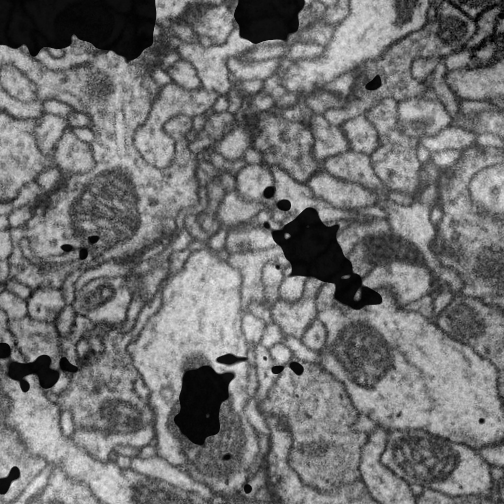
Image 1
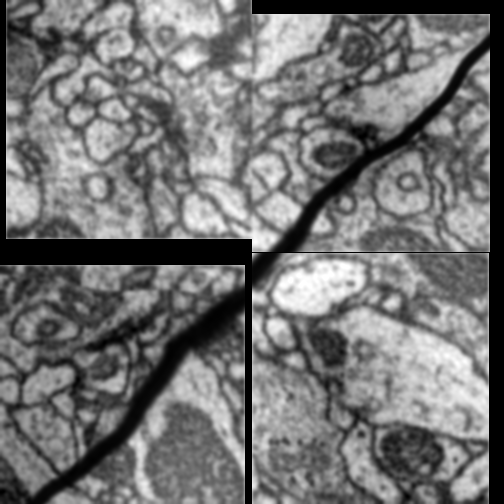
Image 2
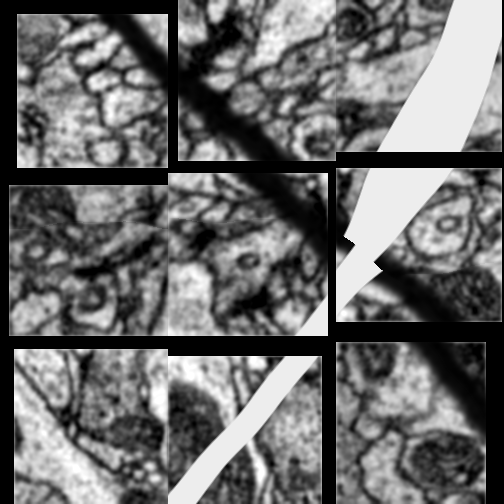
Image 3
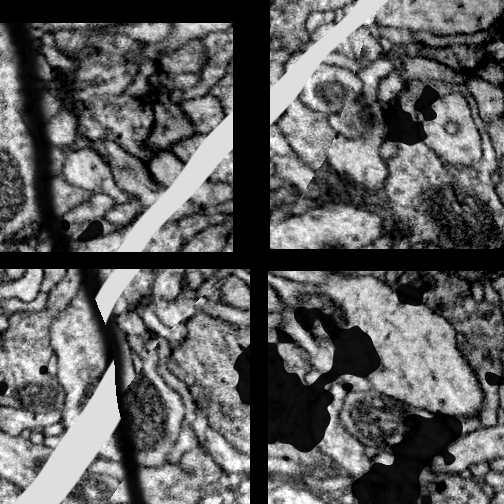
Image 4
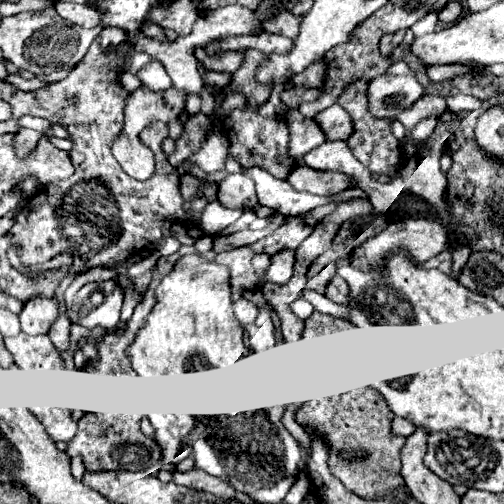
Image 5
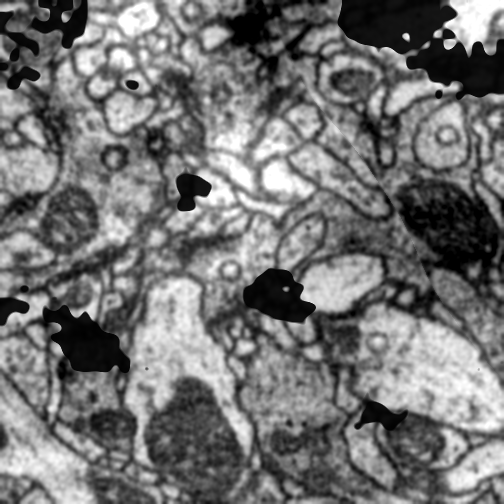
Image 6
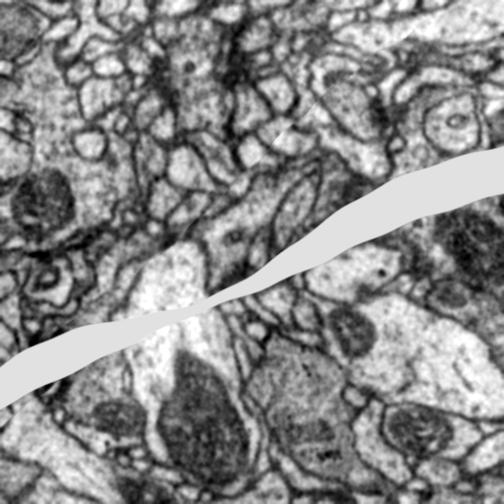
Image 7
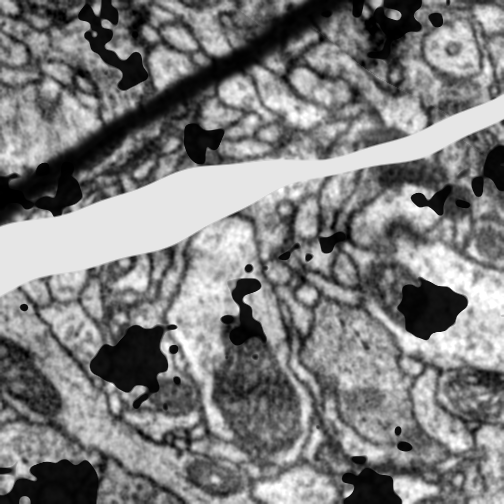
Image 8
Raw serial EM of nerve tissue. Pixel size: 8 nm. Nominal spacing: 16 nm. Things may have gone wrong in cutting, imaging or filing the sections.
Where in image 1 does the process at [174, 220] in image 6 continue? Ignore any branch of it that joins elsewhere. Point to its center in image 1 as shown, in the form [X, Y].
[234, 211]

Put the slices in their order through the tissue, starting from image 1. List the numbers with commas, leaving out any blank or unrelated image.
1, 5, 8, 4, 7, 3, 2, 6

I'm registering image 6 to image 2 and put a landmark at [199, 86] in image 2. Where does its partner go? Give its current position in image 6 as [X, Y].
[220, 62]

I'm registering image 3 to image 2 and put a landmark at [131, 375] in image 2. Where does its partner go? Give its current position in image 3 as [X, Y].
[120, 307]

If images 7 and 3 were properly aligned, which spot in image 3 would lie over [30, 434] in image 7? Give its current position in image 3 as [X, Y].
[42, 452]

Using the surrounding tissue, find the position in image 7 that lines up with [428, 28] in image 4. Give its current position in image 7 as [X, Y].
[443, 38]

